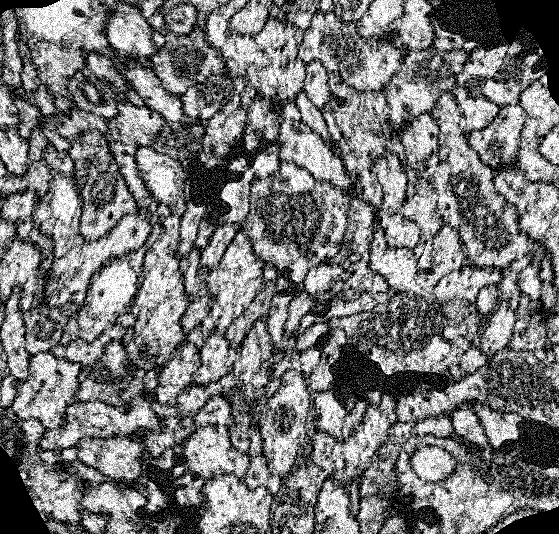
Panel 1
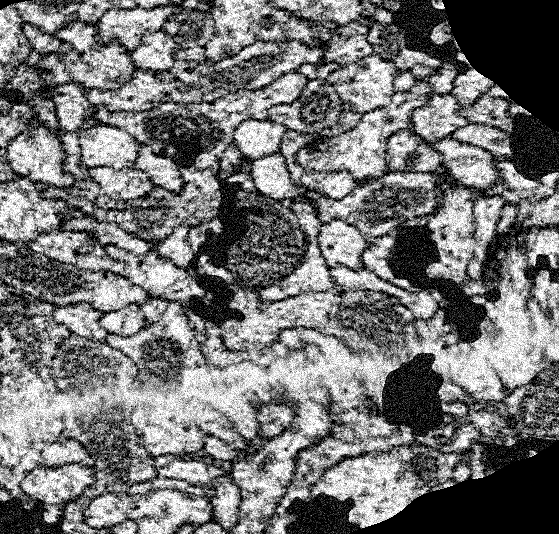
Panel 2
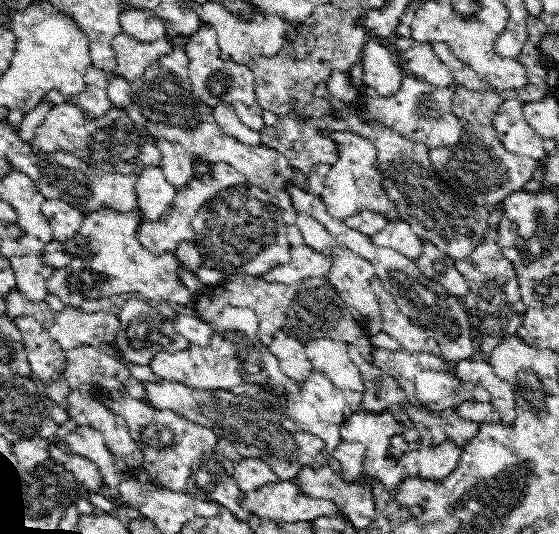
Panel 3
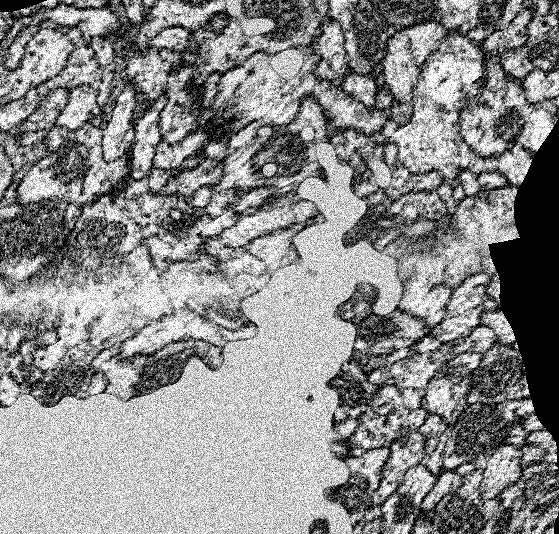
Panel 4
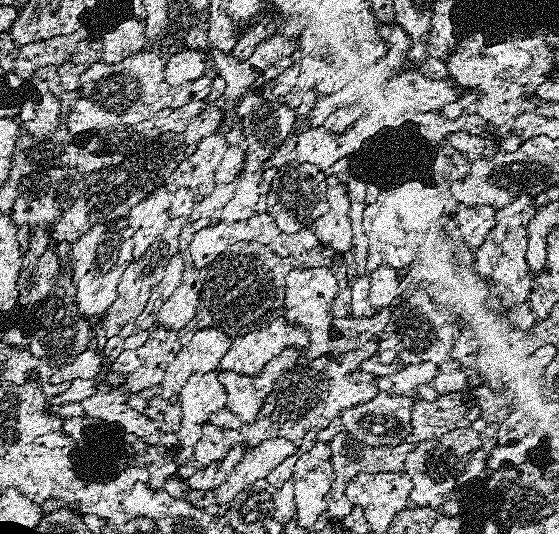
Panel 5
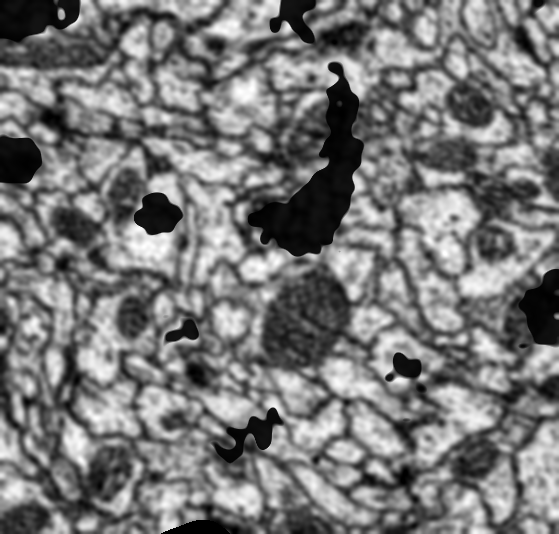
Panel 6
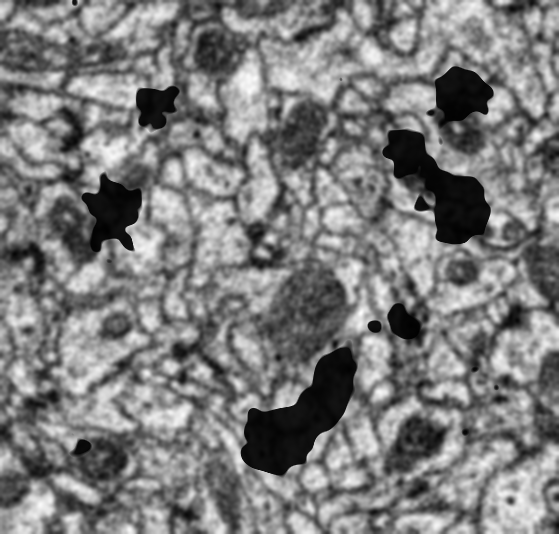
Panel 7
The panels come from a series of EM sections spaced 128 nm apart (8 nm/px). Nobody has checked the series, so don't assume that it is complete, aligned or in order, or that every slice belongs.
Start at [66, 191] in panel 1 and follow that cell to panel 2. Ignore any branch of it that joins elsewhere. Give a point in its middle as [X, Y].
[239, 20]

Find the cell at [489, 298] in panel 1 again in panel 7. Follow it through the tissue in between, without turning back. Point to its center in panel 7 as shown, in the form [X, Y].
[368, 88]

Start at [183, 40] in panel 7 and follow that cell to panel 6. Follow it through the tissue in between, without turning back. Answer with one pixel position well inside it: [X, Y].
[163, 36]

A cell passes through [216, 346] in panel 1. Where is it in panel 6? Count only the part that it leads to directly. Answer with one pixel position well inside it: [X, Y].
[350, 382]

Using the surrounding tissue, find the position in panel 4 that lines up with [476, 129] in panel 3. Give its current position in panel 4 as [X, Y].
[30, 184]

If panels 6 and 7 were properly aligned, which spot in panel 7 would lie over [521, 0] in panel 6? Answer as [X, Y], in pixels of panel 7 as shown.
[529, 17]

